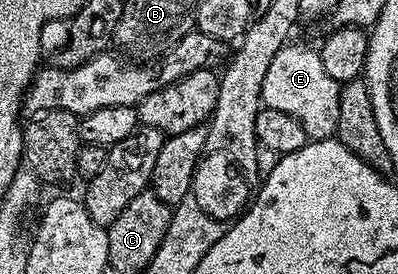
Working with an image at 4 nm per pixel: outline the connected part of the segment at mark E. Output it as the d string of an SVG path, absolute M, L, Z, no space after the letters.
M296 42L285 43L278 53L274 53L274 61L270 61L270 69L266 69L266 77L262 81L260 102L270 109L290 113L290 117L294 117L294 121L306 129L309 140L331 139L338 125L338 101L342 84L326 73L319 50L312 48L311 51Z

